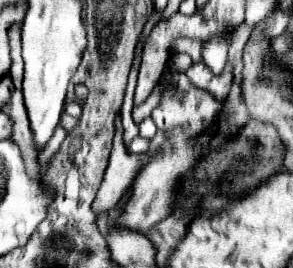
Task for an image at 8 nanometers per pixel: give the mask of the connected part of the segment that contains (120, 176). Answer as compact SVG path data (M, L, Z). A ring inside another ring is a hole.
M120 117L116 119L116 127L118 133L114 137L114 149L110 155L110 165L106 169L106 175L102 179L102 185L98 189L98 195L94 199L94 211L102 213L102 211L110 211L126 193L126 189L130 187L130 183L136 177L136 171L142 167L142 163L148 161L146 155L128 155L124 149L124 141L122 141L122 125L120 125Z

